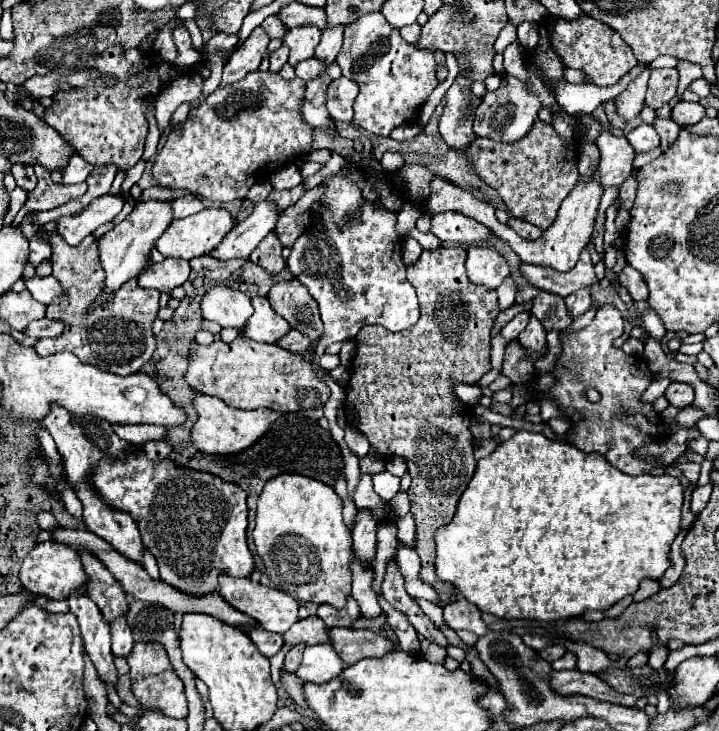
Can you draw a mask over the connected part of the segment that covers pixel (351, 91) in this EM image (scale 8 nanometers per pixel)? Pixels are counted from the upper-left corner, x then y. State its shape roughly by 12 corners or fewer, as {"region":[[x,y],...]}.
{"region":[[339,77],[327,87],[327,111],[351,123],[359,85]]}

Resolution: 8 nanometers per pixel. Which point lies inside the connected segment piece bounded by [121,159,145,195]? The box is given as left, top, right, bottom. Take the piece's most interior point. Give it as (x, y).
(134, 174)

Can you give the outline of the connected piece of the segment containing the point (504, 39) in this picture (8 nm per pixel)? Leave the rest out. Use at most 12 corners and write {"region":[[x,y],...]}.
{"region":[[509,21],[495,41],[495,51],[503,51],[517,39]]}

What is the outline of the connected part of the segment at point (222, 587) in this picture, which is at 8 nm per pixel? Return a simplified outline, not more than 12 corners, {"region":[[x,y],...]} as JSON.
{"region":[[217,577],[219,595],[267,631],[285,633],[299,603],[249,577]]}

